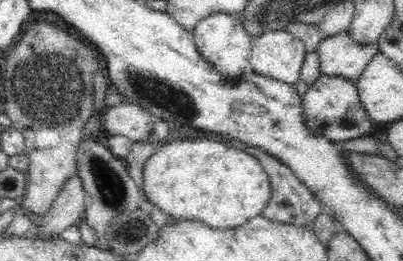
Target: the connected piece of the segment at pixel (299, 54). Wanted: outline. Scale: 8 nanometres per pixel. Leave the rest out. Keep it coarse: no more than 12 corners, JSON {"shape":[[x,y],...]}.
{"shape":[[285,29],[253,40],[251,68],[296,84],[307,52]]}

